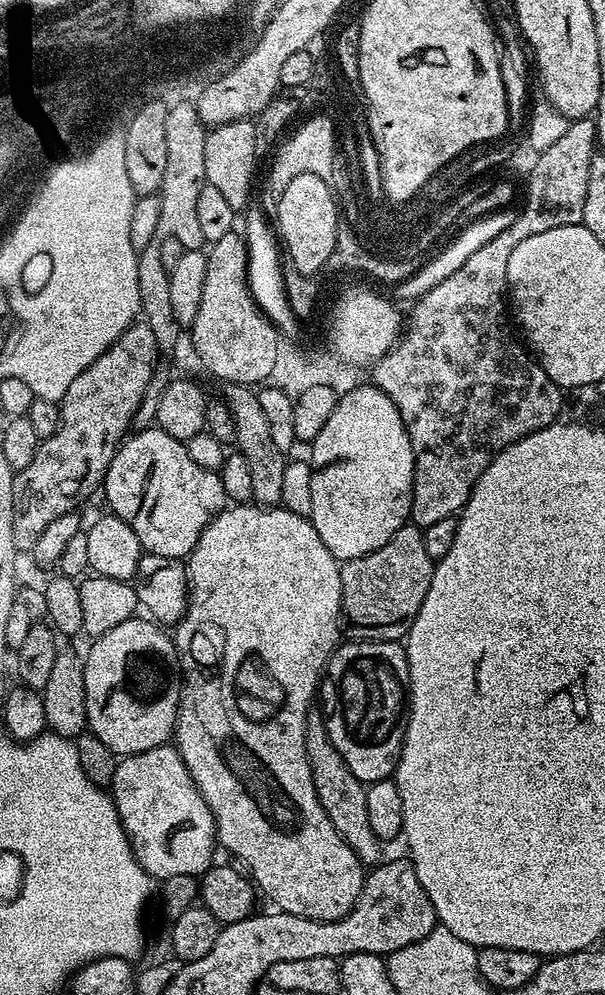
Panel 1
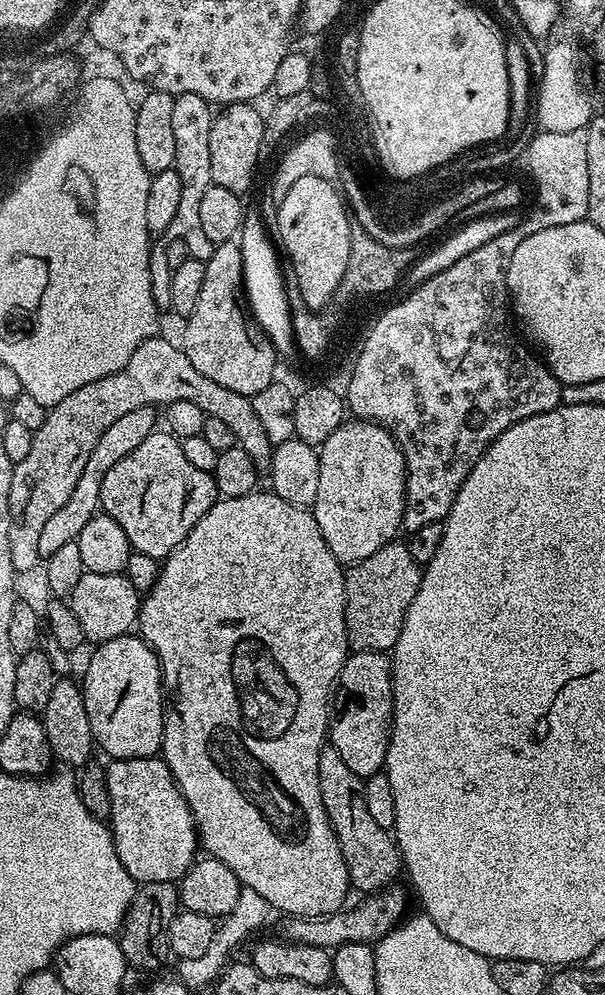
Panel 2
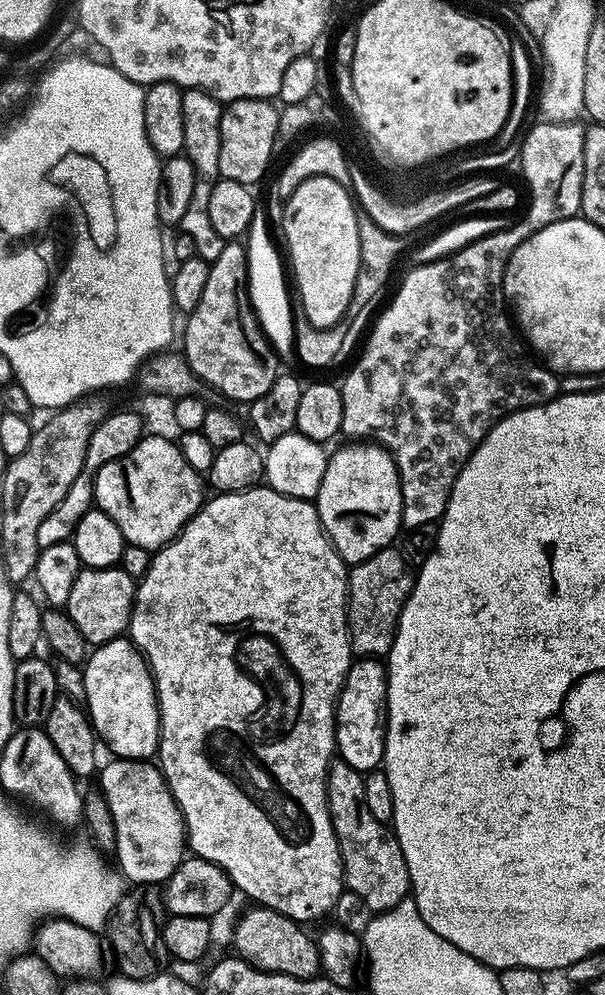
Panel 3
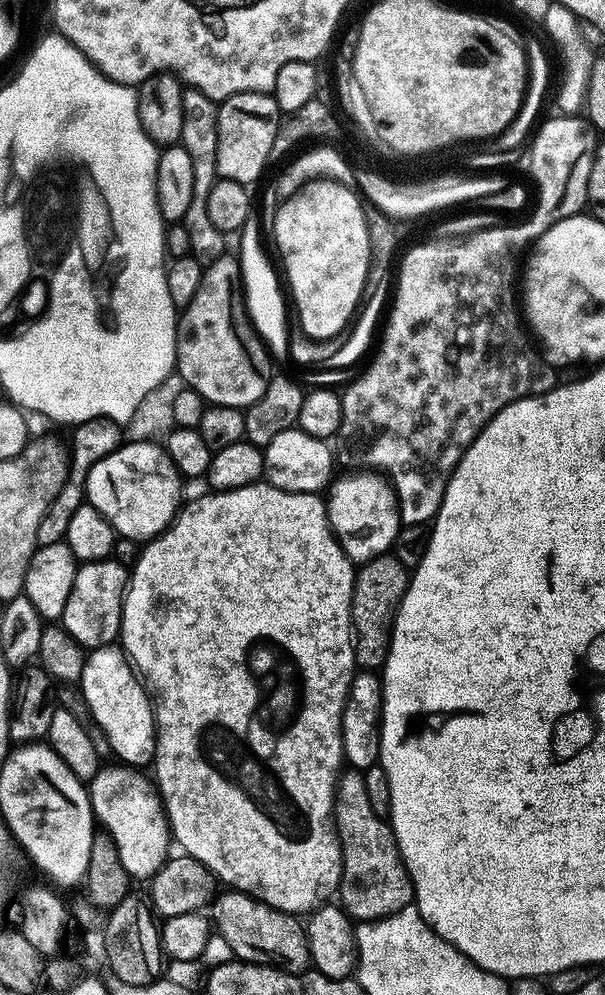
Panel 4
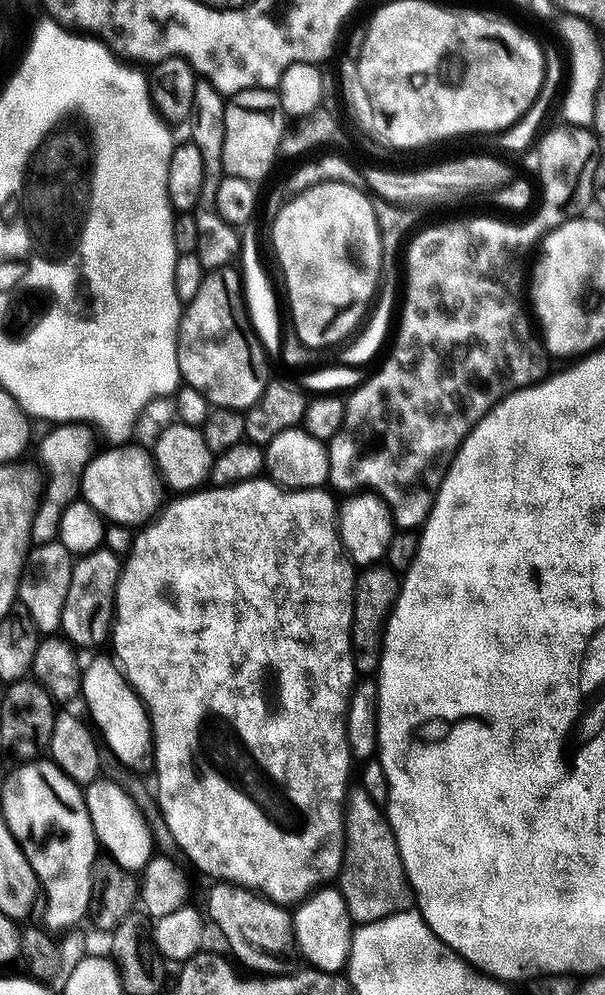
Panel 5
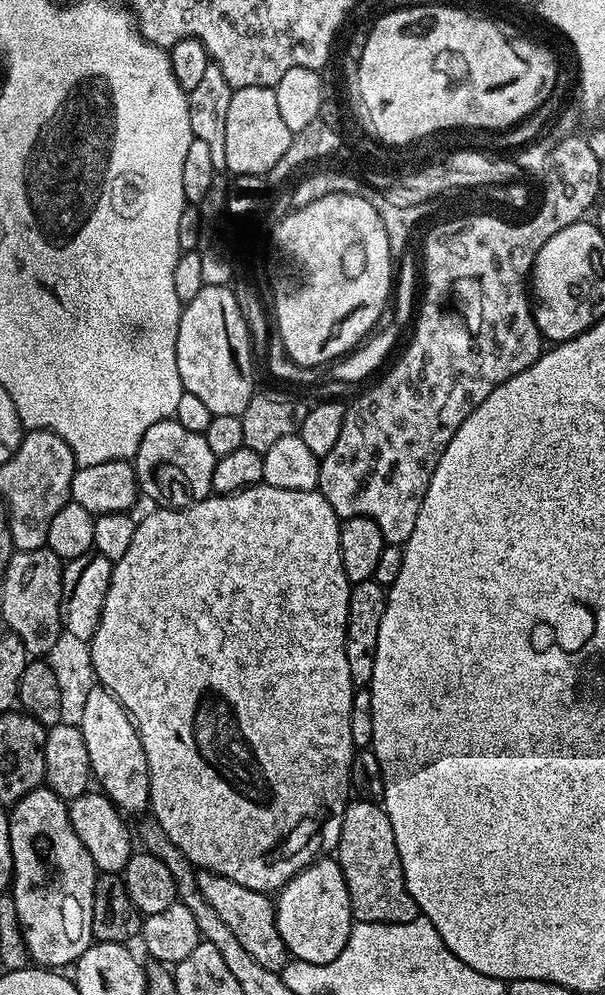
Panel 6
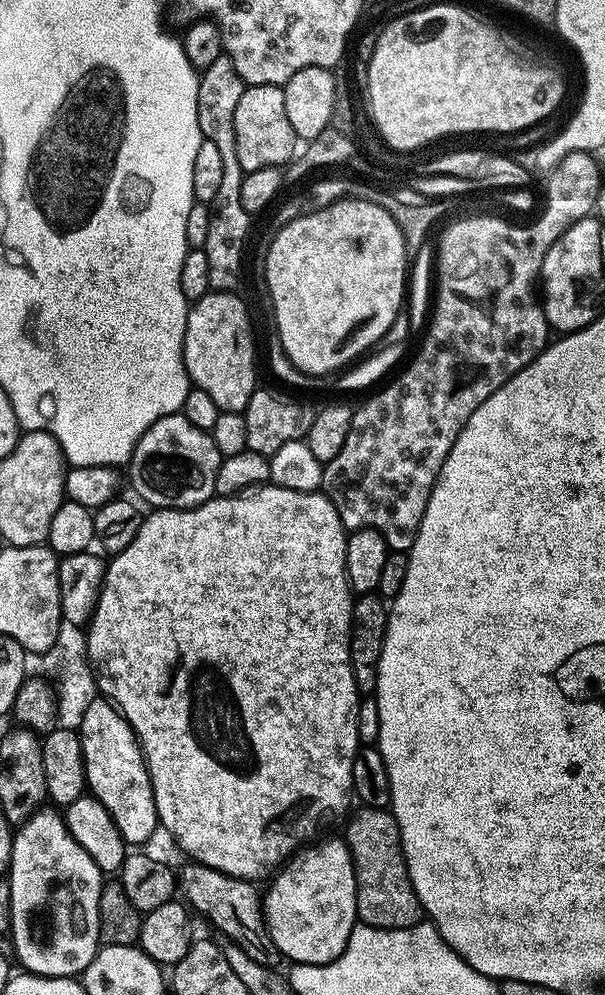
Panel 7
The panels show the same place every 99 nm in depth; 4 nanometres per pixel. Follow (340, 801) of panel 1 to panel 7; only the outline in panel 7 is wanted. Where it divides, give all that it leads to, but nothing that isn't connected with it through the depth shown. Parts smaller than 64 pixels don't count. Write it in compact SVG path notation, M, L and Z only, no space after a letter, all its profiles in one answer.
M361 807L359 811L360 813L349 822L348 836L346 835L346 843L352 855L352 865L356 871L356 915L359 923L369 924L375 928L409 928L421 923L426 913L408 877L398 822L392 817L388 808Z

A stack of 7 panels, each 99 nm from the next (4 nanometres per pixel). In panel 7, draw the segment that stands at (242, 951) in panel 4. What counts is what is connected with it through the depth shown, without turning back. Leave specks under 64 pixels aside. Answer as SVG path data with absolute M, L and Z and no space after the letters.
M188 862L178 872L178 892L193 913L201 912L222 935L224 940L236 944L254 962L271 969L281 963L278 946L268 933L268 924L264 921L264 906L261 893L256 893L257 885L250 880L240 880L236 876L227 876L205 864Z

